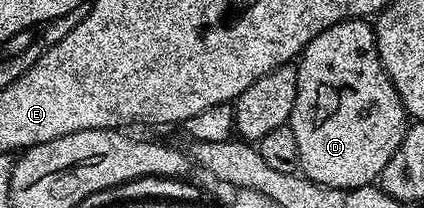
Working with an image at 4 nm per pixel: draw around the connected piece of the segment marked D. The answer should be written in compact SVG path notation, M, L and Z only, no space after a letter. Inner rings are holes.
M348 18L319 32L319 36L315 36L315 40L308 42L301 51L295 67L298 92L287 125L295 132L295 144L299 144L300 173L315 184L340 190L354 190L376 183L383 168L387 168L387 160L395 156L403 140L407 115L395 84L379 60L374 27L360 18Z

